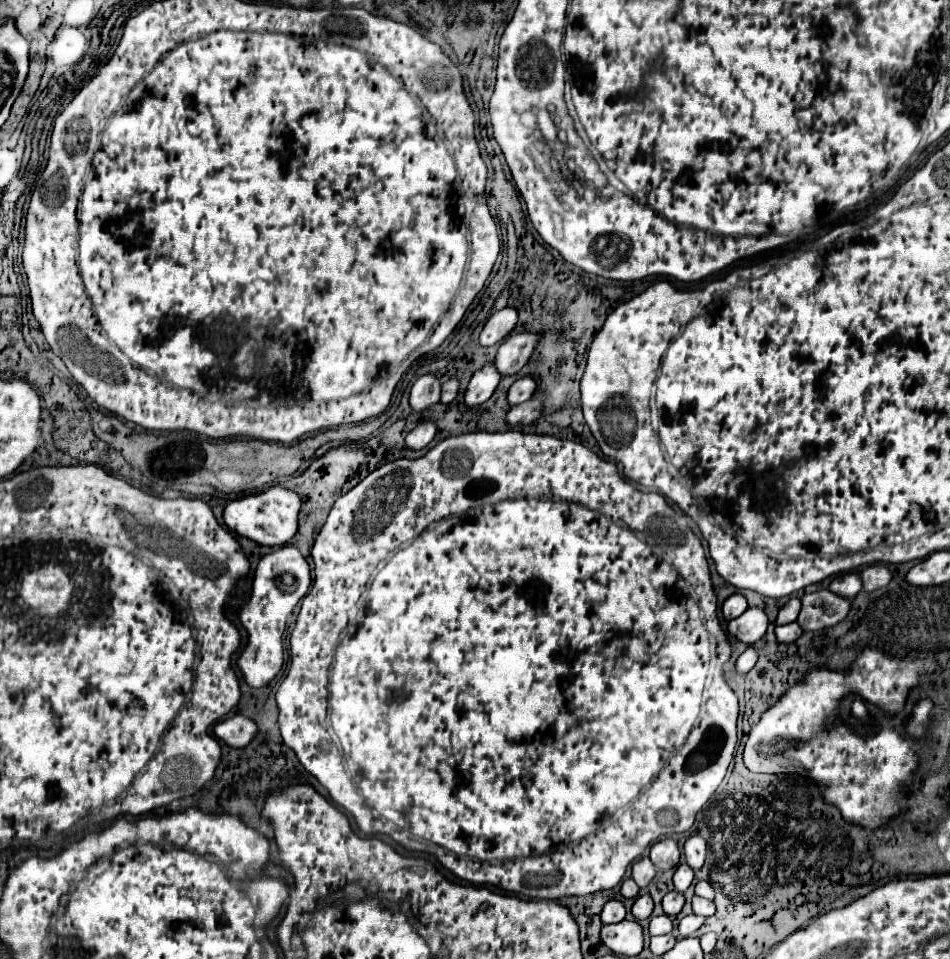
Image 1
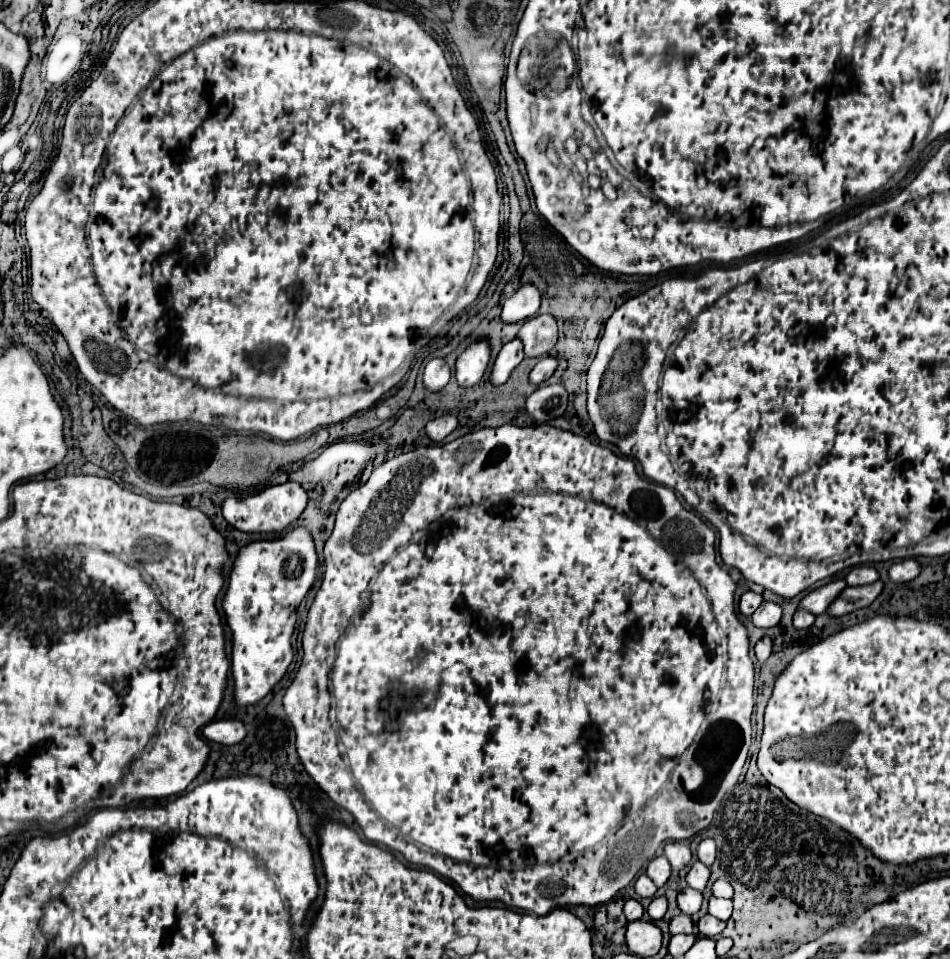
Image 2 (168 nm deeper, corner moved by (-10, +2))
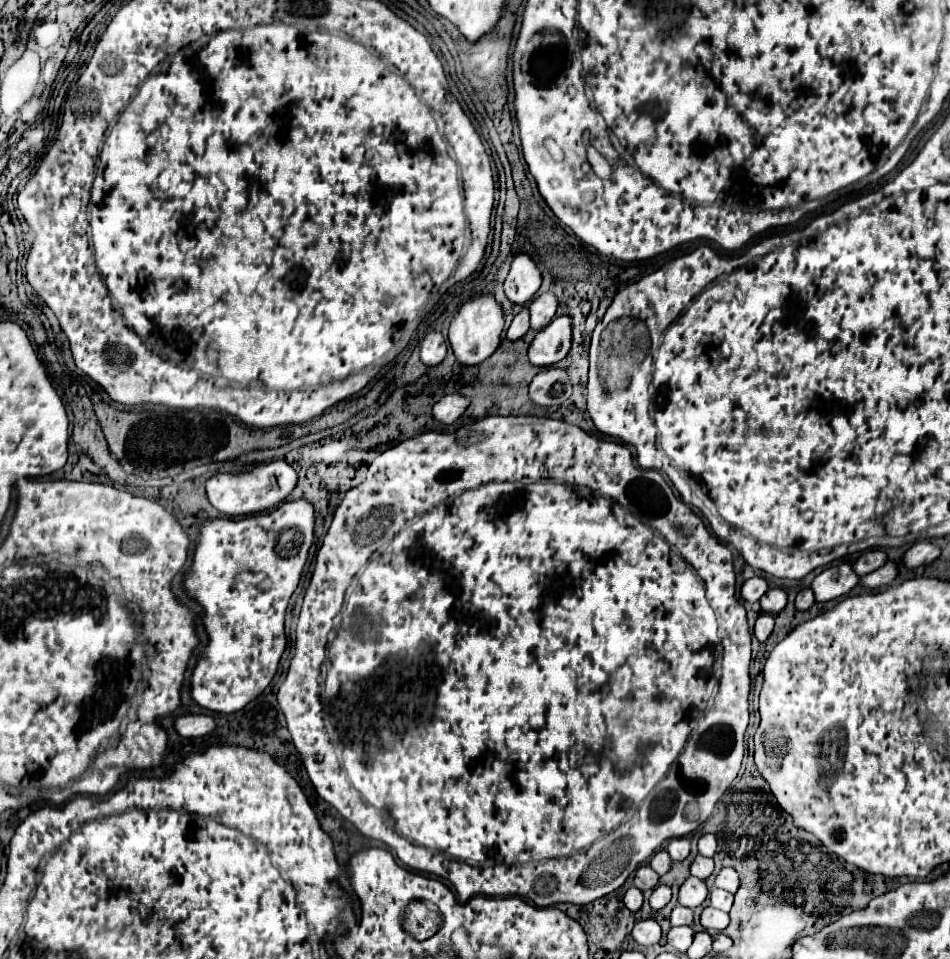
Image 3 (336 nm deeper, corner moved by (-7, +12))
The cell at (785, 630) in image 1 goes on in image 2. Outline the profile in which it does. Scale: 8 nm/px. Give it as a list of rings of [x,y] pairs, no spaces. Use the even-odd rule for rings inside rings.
[[[796,610],[796,614],[794,614],[794,628],[796,630],[806,630],[806,628],[810,628],[814,624],[814,620],[816,620],[814,614],[810,614],[806,610]]]

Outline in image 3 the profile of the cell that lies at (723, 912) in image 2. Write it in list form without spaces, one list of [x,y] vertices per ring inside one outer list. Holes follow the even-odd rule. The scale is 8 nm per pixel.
[[[715,888],[713,892],[711,892],[711,906],[713,908],[717,908],[717,910],[723,910],[723,912],[729,912],[731,910],[731,904],[733,904],[733,894],[729,894],[729,892],[723,892],[723,890],[719,890],[719,888]]]

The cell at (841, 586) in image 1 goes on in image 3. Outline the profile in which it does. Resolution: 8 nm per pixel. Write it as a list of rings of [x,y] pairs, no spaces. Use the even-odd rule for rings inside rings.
[[[869,550],[869,552],[865,552],[865,554],[861,554],[857,558],[857,562],[853,564],[853,568],[855,568],[855,572],[859,576],[867,576],[873,570],[881,568],[885,562],[887,562],[887,554],[883,550]]]

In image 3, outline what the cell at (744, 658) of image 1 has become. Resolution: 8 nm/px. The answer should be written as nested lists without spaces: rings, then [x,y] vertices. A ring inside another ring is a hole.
[[[761,614],[755,622],[755,636],[759,642],[765,642],[773,630],[773,616],[771,614]]]

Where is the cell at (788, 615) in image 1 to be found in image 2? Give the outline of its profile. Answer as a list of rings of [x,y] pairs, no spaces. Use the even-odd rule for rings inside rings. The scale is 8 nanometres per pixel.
[[[836,580],[836,582],[830,582],[822,588],[816,588],[812,590],[810,594],[806,594],[802,600],[800,600],[800,608],[802,610],[808,610],[812,614],[824,614],[824,610],[828,608],[828,604],[842,592],[842,588],[846,586],[844,580]]]

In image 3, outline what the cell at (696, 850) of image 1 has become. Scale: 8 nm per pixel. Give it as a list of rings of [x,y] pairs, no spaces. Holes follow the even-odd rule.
[[[705,834],[699,838],[699,854],[703,856],[713,856],[715,854],[715,848],[717,848],[717,838],[715,834]]]

